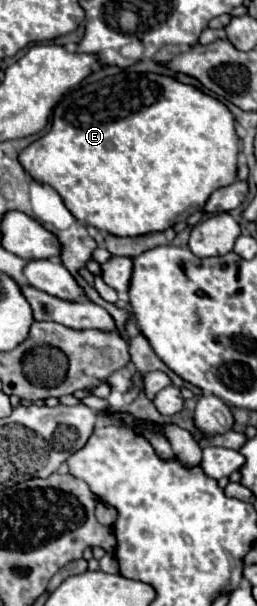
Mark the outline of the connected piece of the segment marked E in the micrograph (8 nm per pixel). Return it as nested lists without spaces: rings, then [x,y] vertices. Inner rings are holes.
[[[107,70],[99,80],[91,80],[75,90],[71,90],[71,94],[65,94],[63,100],[57,104],[55,112],[53,112],[53,122],[51,122],[51,130],[41,136],[39,140],[35,140],[33,144],[29,144],[19,160],[21,166],[25,168],[25,172],[37,180],[39,184],[49,184],[51,188],[55,188],[59,192],[59,196],[65,200],[65,206],[69,208],[69,212],[81,222],[81,224],[89,224],[95,226],[101,232],[109,232],[113,236],[141,236],[141,234],[149,234],[149,232],[163,232],[165,228],[171,228],[177,222],[187,220],[193,212],[197,212],[207,198],[217,190],[217,188],[225,188],[229,184],[235,182],[237,178],[237,136],[235,136],[235,118],[233,114],[227,110],[225,104],[221,104],[219,100],[203,94],[201,90],[181,84],[175,78],[169,76],[159,76],[153,72],[131,72],[131,70]]]

